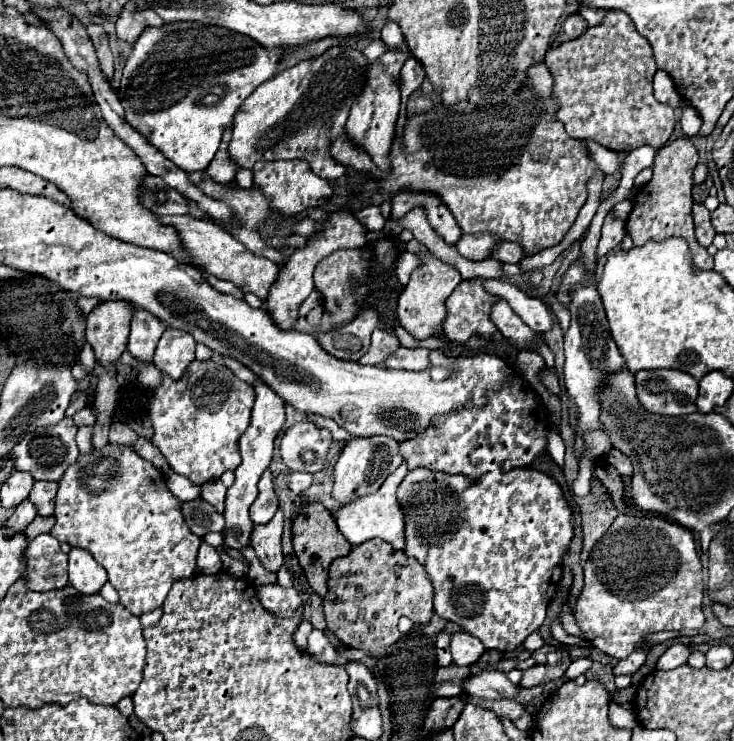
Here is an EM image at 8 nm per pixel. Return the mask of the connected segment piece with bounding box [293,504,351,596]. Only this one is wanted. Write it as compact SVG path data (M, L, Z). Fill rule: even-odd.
M309 504L293 516L293 550L295 550L295 556L299 558L301 568L307 574L307 580L309 580L311 588L319 596L325 596L327 594L329 566L335 558L347 556L351 552L351 544L339 532L339 528L335 524L335 518L331 516L331 512L323 504Z

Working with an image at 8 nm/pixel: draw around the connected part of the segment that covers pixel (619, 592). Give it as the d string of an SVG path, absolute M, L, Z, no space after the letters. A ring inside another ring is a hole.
M619 514L609 530L597 540L583 566L583 590L577 598L575 620L585 638L611 658L625 660L633 650L649 650L651 642L645 638L661 630L699 628L705 622L703 616L703 568L697 554L697 546L691 530L669 522L661 516L625 516Z

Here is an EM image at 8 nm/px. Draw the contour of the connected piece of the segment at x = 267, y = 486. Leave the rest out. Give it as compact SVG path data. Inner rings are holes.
M267 470L259 480L259 496L251 504L251 520L255 524L267 524L275 516L277 508L279 508L279 498L273 490L273 474L271 470Z

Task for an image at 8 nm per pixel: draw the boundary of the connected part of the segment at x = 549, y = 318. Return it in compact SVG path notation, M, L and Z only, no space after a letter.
M487 280L485 286L499 296L507 296L509 306L515 308L515 314L535 332L547 332L555 326L555 318L549 308L539 298L531 298L521 292L517 286L501 282L501 280Z

